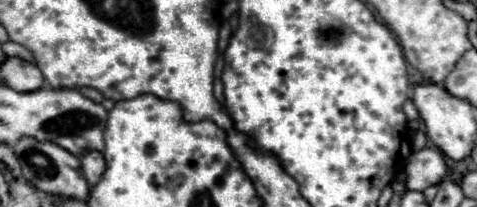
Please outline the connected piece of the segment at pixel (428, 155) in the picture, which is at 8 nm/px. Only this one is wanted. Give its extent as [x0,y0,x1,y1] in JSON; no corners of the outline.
[405,149,447,191]

